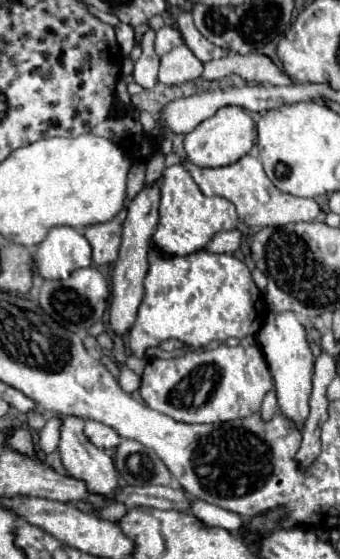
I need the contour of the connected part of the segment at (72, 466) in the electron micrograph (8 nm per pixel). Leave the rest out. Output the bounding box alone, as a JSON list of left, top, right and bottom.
[59,417,117,501]

